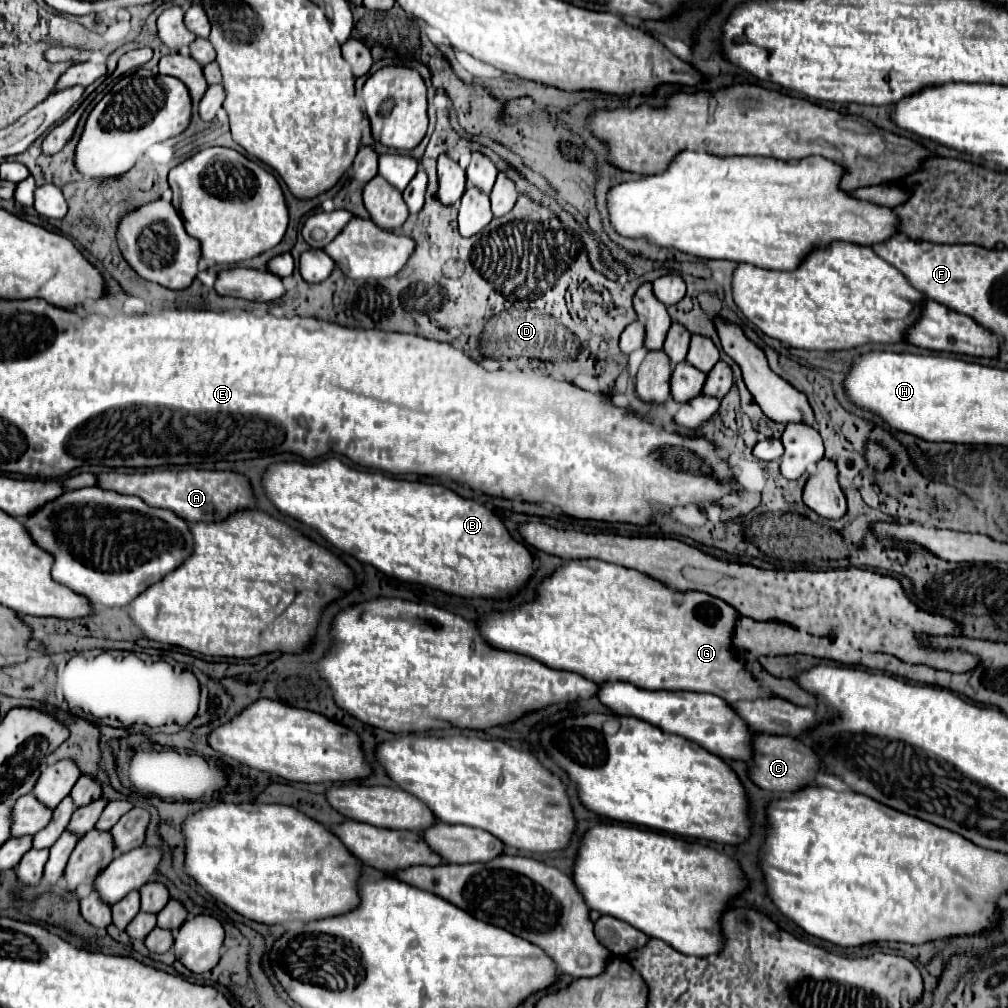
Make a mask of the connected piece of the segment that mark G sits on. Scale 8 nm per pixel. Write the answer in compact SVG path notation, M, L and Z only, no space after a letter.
M569 560L565 562L555 574L551 574L551 578L547 578L541 586L539 586L539 598L531 604L523 604L519 608L513 608L511 612L491 612L487 618L483 618L479 622L479 630L483 634L483 638L487 638L487 642L495 648L501 650L511 650L511 652L521 652L525 656L531 656L539 662L543 662L549 668L557 668L557 670L569 670L569 672L577 672L597 684L605 684L605 682L629 682L637 688L643 690L687 690L687 692L709 692L715 694L719 698L725 698L729 704L739 702L739 700L757 700L757 698L777 698L775 694L771 694L767 690L767 686L763 686L761 682L757 682L757 678L751 674L751 670L747 668L745 662L741 662L743 658L737 656L737 646L733 642L735 630L737 630L737 620L739 620L739 612L729 606L727 602L721 602L715 596L709 596L705 592L697 592L697 590L675 590L663 582L657 582L655 578L637 572L637 570L629 570L617 564L609 564L603 560Z

